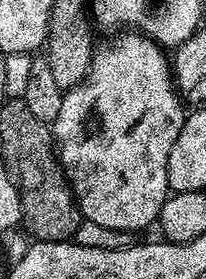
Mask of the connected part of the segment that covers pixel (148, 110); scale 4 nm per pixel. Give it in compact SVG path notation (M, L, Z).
M123 32L120 38L107 42L103 47L96 49L91 56L91 67L86 78L66 91L61 100L61 112L57 112L53 123L53 141L57 151L63 174L71 184L71 192L75 195L75 203L79 205L79 213L86 221L93 224L101 224L101 228L113 228L124 232L136 232L146 226L154 227L159 221L159 213L169 196L167 189L167 169L169 168L169 152L173 152L173 140L177 140L177 132L181 132L181 124L185 117L185 106L180 100L179 92L175 89L173 66L165 55L164 47L158 42L152 42L150 38L138 32Z

